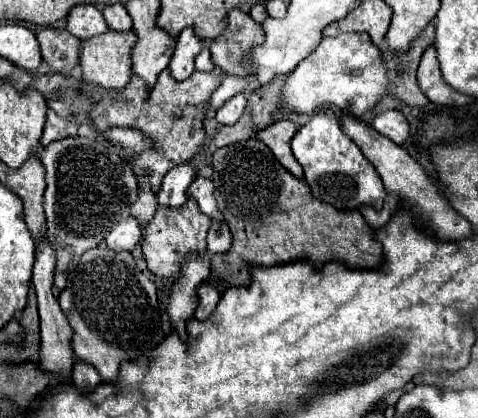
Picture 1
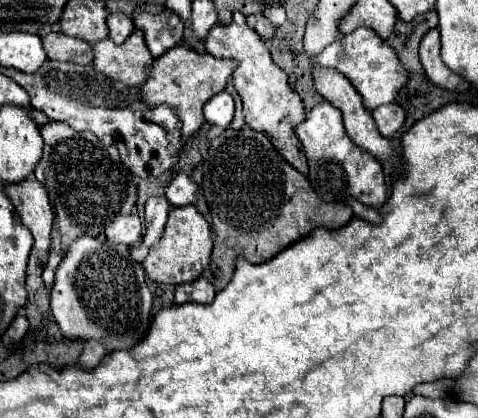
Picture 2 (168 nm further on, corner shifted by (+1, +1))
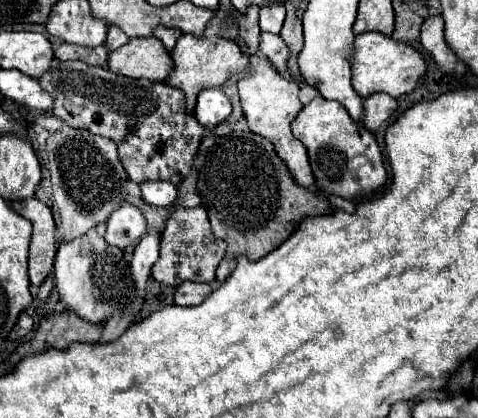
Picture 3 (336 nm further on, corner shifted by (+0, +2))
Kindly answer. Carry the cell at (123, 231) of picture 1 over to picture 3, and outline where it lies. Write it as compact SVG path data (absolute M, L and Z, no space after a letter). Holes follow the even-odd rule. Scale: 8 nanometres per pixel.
M123 202L107 220L107 232L105 240L111 246L117 248L127 248L135 240L139 240L147 230L147 222L137 206L131 206Z

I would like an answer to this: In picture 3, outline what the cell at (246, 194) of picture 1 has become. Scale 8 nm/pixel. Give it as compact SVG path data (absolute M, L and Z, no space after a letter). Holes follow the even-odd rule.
M253 132L217 138L199 172L197 192L209 214L213 236L227 242L227 252L217 268L219 282L225 282L235 270L237 256L259 260L281 246L305 216L331 212L327 200L315 196L311 190L295 186L289 170L277 158L273 144Z

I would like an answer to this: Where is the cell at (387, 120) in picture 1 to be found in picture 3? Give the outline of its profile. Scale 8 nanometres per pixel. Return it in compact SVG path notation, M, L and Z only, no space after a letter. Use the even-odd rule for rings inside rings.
M371 94L363 98L363 124L359 124L339 102L325 100L321 96L303 106L303 110L293 120L291 130L293 136L307 148L317 188L333 196L359 200L367 194L377 192L385 184L387 170L383 164L383 154L375 134L371 132L377 132L377 128L395 112L395 108L397 100L389 94Z

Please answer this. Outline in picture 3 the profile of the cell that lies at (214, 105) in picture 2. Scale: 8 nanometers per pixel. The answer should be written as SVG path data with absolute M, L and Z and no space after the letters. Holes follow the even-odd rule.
M207 88L207 90L199 92L195 116L205 128L213 130L229 114L231 114L231 104L229 104L229 98L223 94L221 88Z

